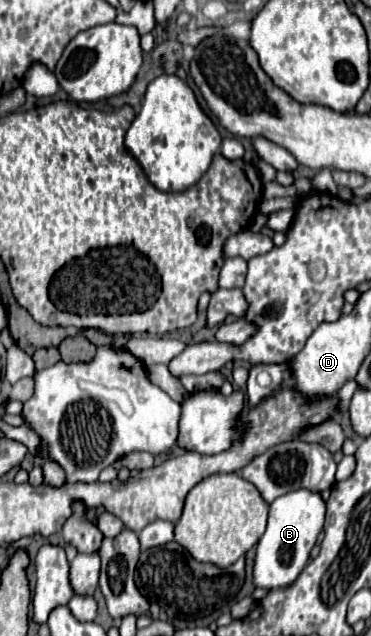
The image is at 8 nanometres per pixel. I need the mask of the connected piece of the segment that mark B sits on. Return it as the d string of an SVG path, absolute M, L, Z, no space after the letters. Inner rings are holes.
M290 491L290 495L282 495L282 499L270 503L268 527L258 541L254 559L252 575L256 587L272 591L280 587L290 587L298 579L298 575L308 565L310 551L324 527L324 513L326 505L322 497L314 495L312 491Z

